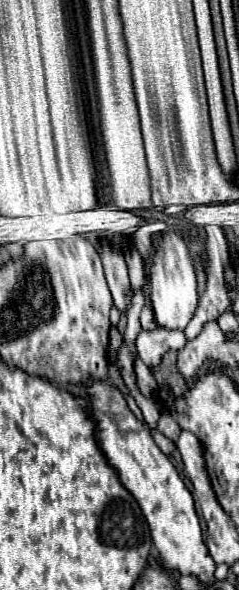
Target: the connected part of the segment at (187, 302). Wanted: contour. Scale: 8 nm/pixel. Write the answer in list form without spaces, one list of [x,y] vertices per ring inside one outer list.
[[[164,231],[156,247],[156,255],[150,269],[150,301],[154,315],[160,327],[164,329],[186,329],[190,317],[194,317],[198,307],[198,289],[196,289],[196,267],[192,253],[184,239],[176,231]]]

